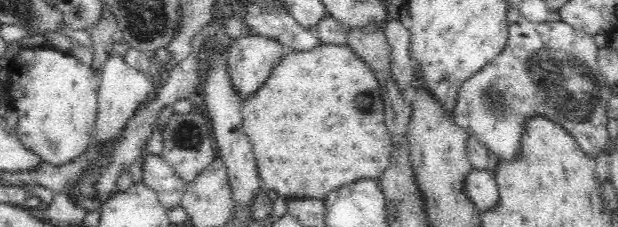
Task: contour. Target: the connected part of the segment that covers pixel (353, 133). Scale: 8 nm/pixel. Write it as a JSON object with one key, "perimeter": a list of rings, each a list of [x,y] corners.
{"perimeter":[[[246,35],[239,37],[231,42],[227,54],[227,75],[232,80],[233,89],[238,93],[238,96],[243,102],[242,105],[242,130],[250,140],[256,166],[259,172],[259,178],[262,182],[263,190],[273,190],[277,196],[283,196],[287,199],[319,199],[323,200],[329,192],[337,189],[340,186],[351,184],[352,182],[361,179],[377,179],[381,175],[387,174],[391,156],[391,138],[388,134],[388,129],[385,119],[385,106],[381,99],[381,86],[375,73],[369,69],[369,65],[365,65],[363,60],[359,59],[359,55],[351,49],[347,44],[319,44],[311,50],[304,51],[286,51],[283,45],[278,40],[264,37],[263,35]]]}

